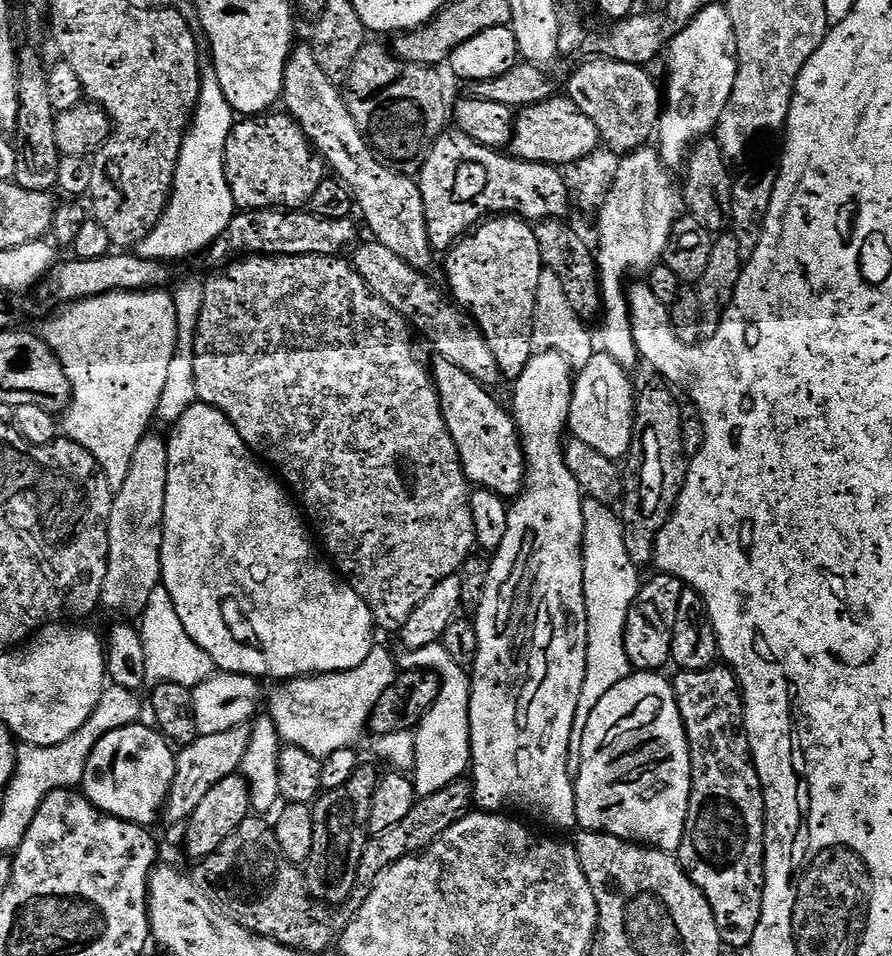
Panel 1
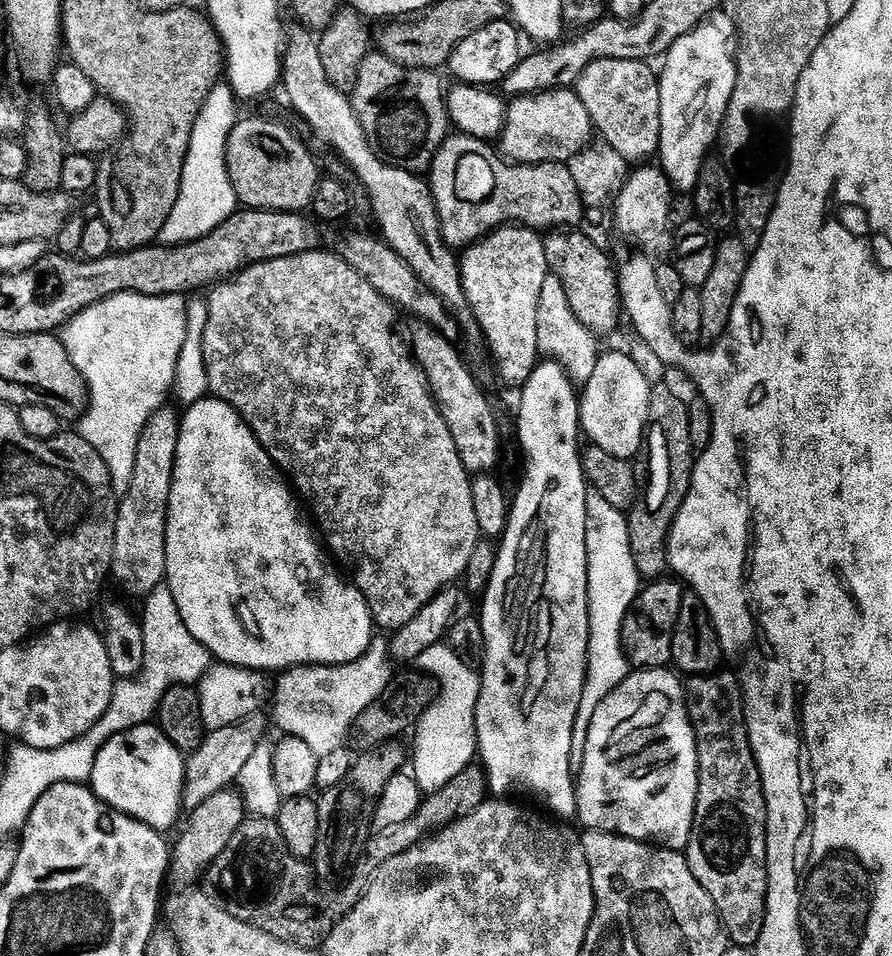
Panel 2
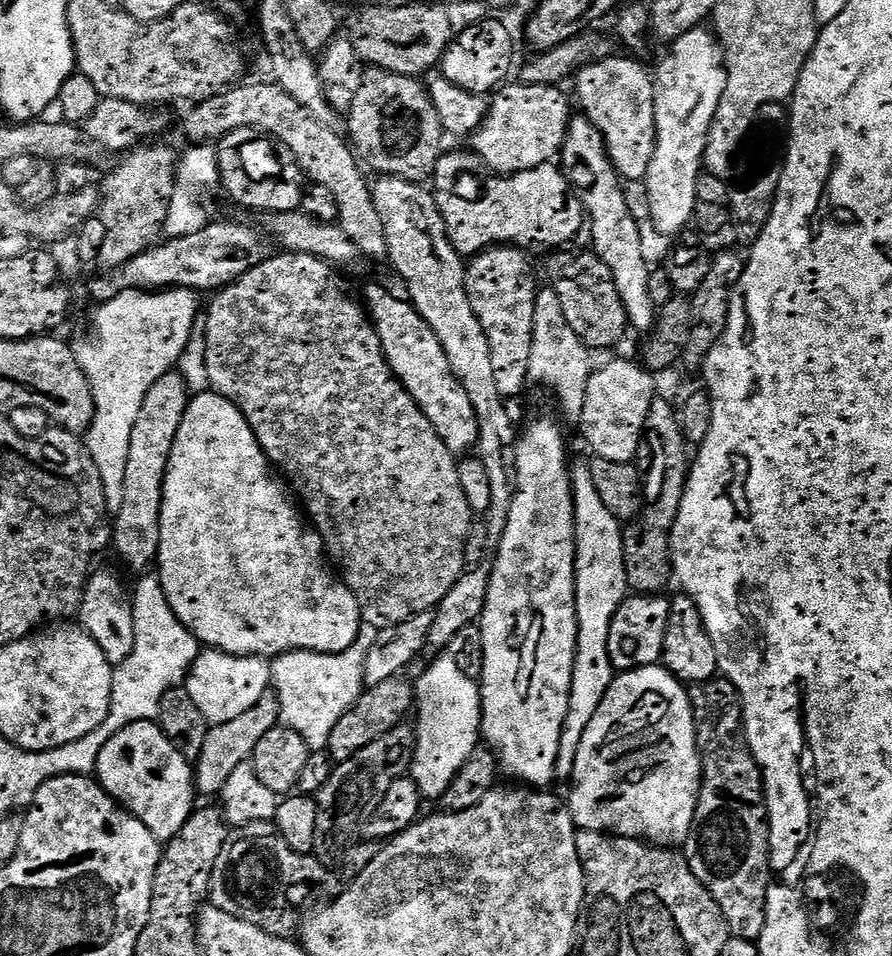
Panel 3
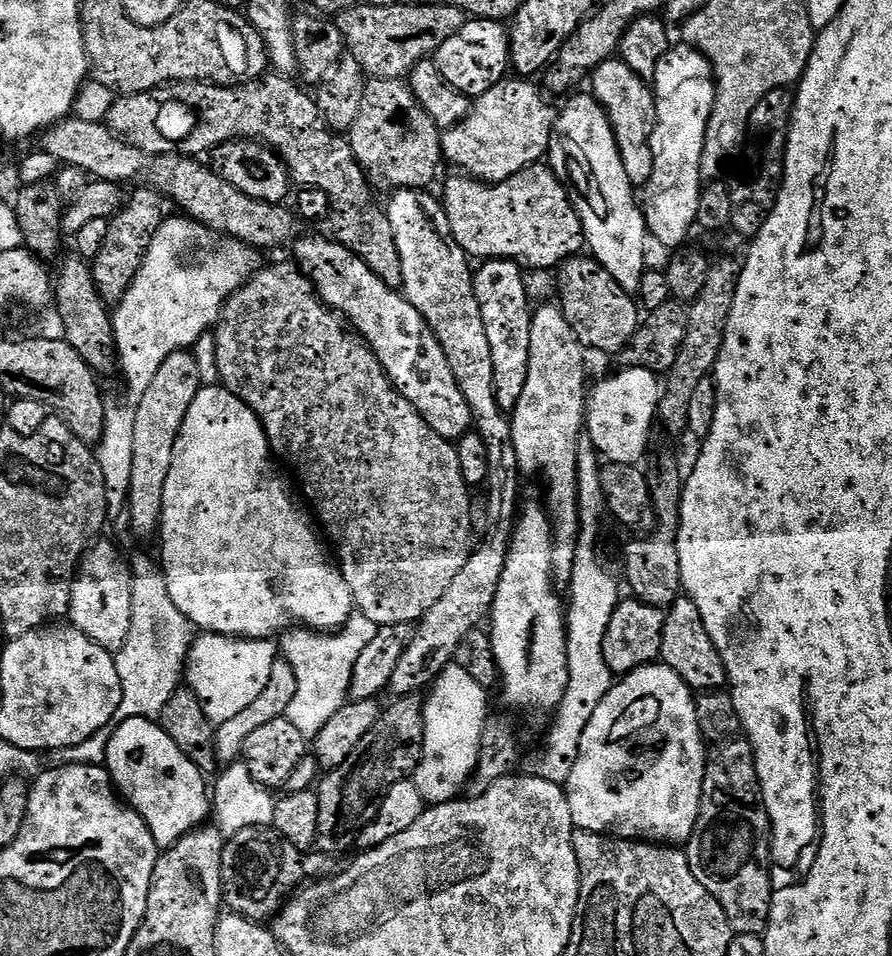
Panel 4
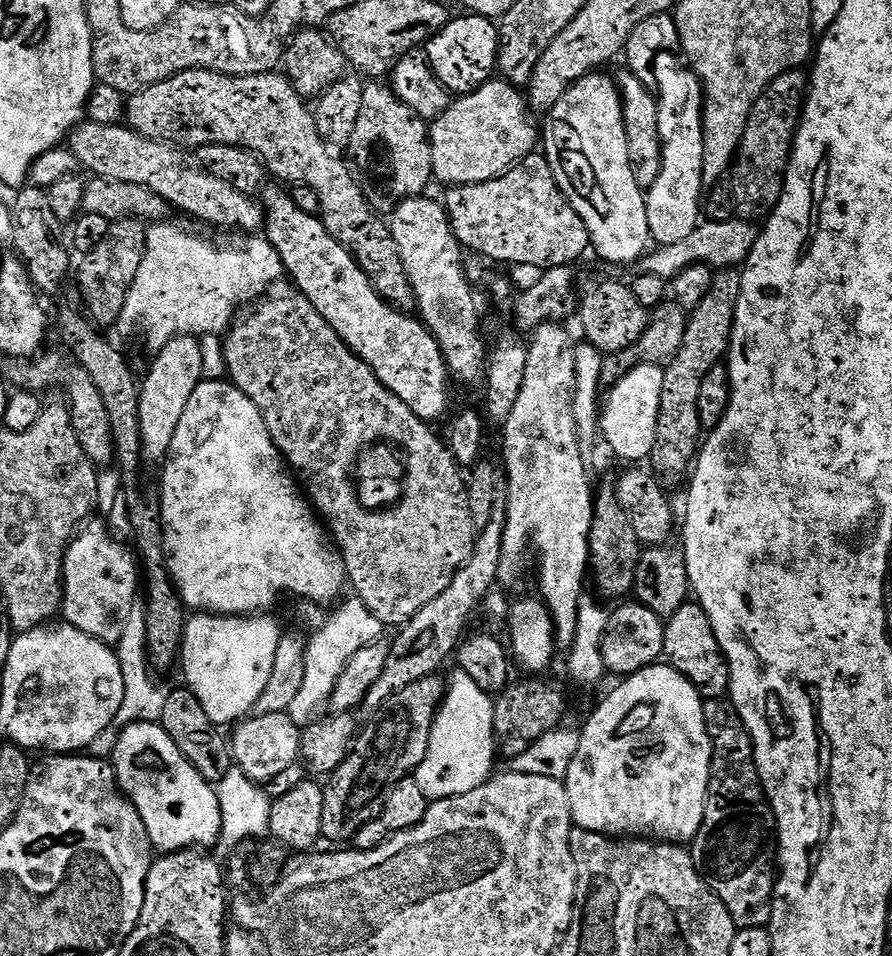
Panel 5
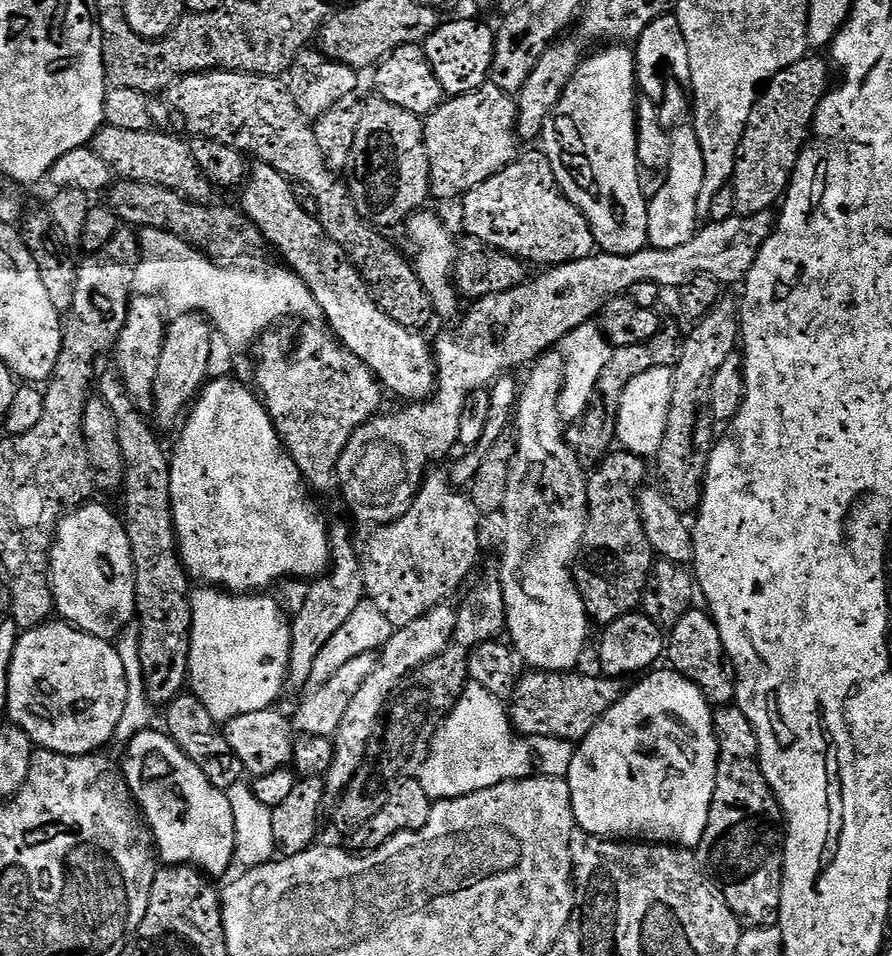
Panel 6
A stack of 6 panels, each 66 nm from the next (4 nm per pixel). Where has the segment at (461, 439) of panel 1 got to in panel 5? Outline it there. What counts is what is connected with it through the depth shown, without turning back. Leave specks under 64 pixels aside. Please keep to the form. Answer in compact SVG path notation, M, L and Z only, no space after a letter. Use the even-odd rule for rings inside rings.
M280 188L263 189L264 228L282 258L285 273L296 283L293 285L326 318L345 346L374 370L382 386L402 398L418 419L425 422L442 419L452 400L448 393L450 373L444 351L431 332L415 315L399 312L386 303L374 290L370 278L366 278L362 266L332 237L320 217L298 210L291 195Z

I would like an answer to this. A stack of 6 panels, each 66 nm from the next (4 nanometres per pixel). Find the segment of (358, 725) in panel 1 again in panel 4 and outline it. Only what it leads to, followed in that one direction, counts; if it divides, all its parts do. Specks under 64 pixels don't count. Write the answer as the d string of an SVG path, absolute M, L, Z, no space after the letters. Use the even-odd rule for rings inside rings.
M356 612L339 632L317 633L297 626L279 637L279 651L295 674L296 686L285 719L292 722L305 739L315 738L326 722L347 703L354 662L375 637L379 627L365 615Z

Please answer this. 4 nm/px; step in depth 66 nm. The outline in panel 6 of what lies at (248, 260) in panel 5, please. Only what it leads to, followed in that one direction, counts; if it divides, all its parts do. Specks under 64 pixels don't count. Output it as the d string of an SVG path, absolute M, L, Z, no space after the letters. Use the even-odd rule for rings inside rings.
M153 228L143 229L142 248L146 258L141 259L136 269L135 287L146 296L159 294L171 311L173 308L173 313L199 314L207 318L213 329L232 343L233 349L246 347L283 316L301 316L304 322L321 319L314 294L304 279L287 267L251 272L253 269L248 266L218 264L203 252L189 248L177 236ZM288 300L300 300L300 304L288 305Z

